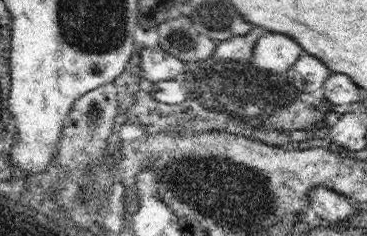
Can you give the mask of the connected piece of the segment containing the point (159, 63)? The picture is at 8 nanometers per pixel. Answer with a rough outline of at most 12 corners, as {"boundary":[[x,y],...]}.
{"boundary":[[146,47],[140,67],[148,83],[183,79],[189,66],[165,53]]}

